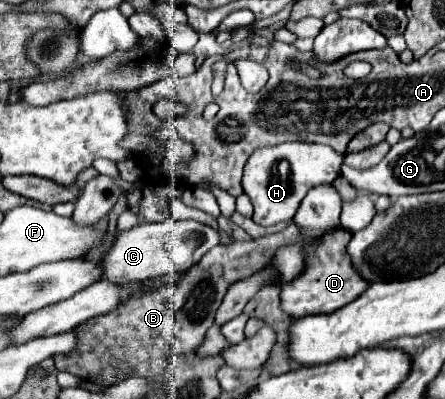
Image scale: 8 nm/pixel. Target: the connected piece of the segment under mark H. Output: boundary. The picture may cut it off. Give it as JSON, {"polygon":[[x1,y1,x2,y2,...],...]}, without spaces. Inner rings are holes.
{"polygon":[[285,142,255,150,247,160,243,174,243,192,255,206,253,220,259,226,273,226,281,220,291,220,311,186,317,186,319,182,333,182,339,176,341,164,343,156,335,154,329,146,323,144]]}

